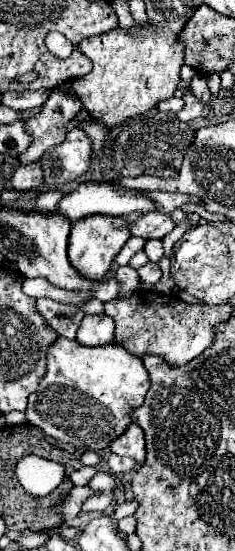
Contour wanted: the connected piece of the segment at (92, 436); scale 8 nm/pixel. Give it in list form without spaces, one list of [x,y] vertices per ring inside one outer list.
[[[57,339],[53,347],[47,351],[47,373],[41,379],[37,391],[29,397],[27,403],[27,421],[41,427],[49,437],[69,443],[79,451],[105,451],[117,435],[125,431],[131,423],[129,411],[139,407],[149,391],[149,375],[139,357],[133,357],[129,351],[117,345],[101,345],[101,347],[85,347],[75,339]]]

